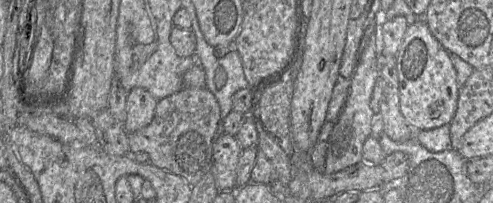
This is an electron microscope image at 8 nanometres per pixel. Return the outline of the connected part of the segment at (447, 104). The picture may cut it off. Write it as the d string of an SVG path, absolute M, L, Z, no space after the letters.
M423 17L409 24L397 53L400 111L416 131L449 124L458 105L457 73L441 43L430 32Z

